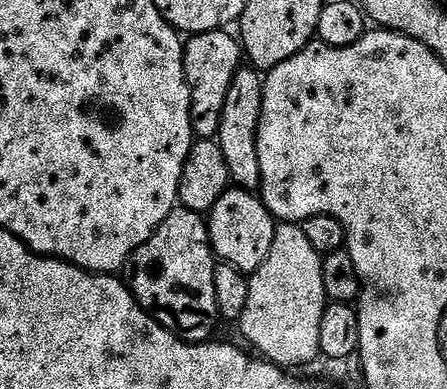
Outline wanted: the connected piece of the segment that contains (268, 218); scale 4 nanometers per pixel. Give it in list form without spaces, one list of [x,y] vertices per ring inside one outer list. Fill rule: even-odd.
[[[230,187],[215,203],[215,207],[207,214],[209,242],[218,262],[238,269],[240,273],[252,275],[267,259],[267,251],[271,251],[271,239],[275,239],[278,222],[269,214],[269,208],[256,192],[248,189]]]

